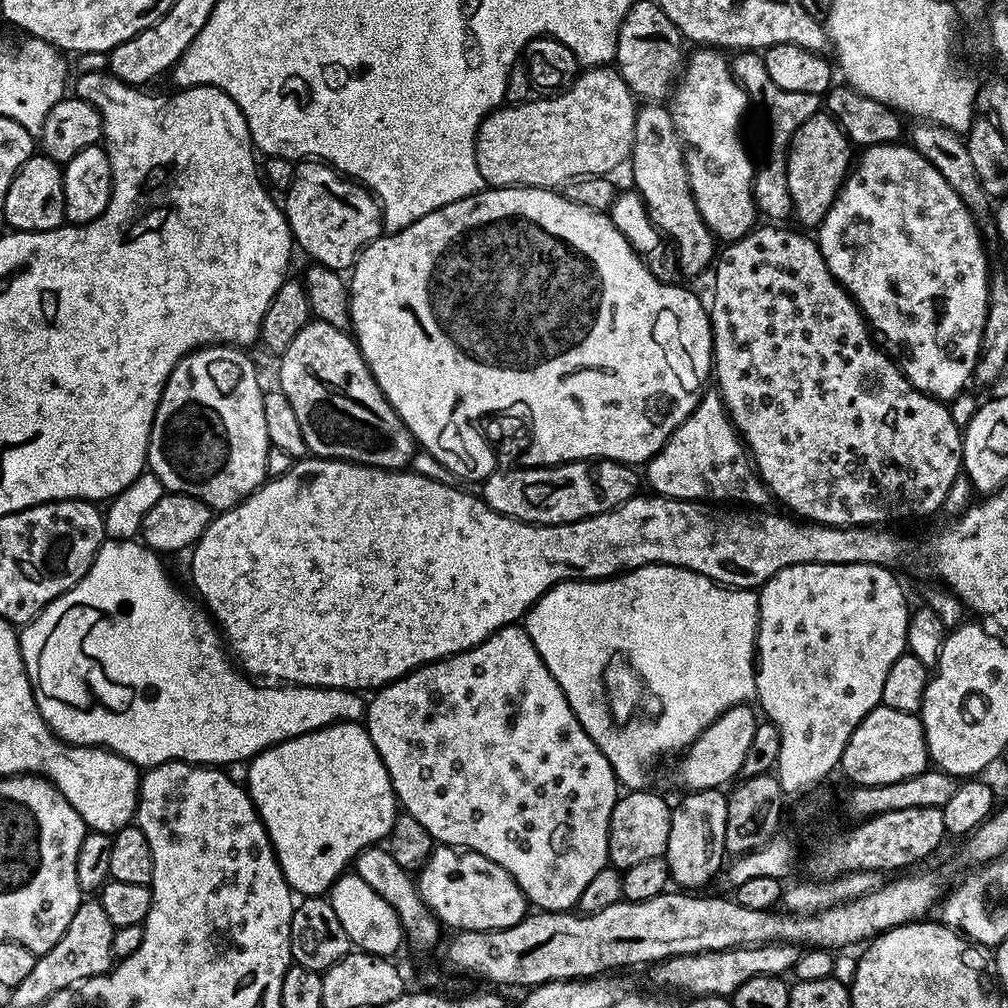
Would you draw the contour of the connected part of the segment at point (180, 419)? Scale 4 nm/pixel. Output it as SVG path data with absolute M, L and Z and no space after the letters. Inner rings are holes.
M240 346L198 348L182 357L168 375L148 439L147 467L168 492L181 492L206 502L217 513L241 504L265 483L266 454L269 450L266 417L262 414L264 392L256 377L256 364Z

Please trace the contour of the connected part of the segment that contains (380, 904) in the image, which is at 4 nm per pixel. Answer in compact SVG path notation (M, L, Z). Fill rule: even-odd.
M356 873L342 874L329 888L328 899L342 930L346 931L346 936L350 938L355 949L390 958L397 952L400 944L403 945L404 930L394 908Z

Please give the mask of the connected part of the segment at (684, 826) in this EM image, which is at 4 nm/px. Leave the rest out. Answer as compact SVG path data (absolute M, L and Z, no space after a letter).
M698 788L687 795L680 805L672 808L670 842L663 857L668 862L668 875L673 885L684 890L700 890L719 872L721 875L726 864L724 839L728 798L720 788Z

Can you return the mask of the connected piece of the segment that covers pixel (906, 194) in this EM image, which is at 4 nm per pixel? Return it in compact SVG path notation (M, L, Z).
M904 142L894 144L869 144L859 153L858 163L849 171L847 180L840 187L836 201L824 216L818 229L818 243L822 250L822 258L826 258L826 266L830 274L846 289L856 301L864 319L877 333L881 332L894 347L908 360L899 361L900 371L919 392L925 392L941 402L950 402L969 387L973 379L976 359L979 357L980 343L982 342L983 323L986 322L988 300L988 276L990 264L988 256L984 253L984 244L980 241L978 223L971 211L963 204L962 198L950 188L946 178L934 170L932 163L921 152Z

